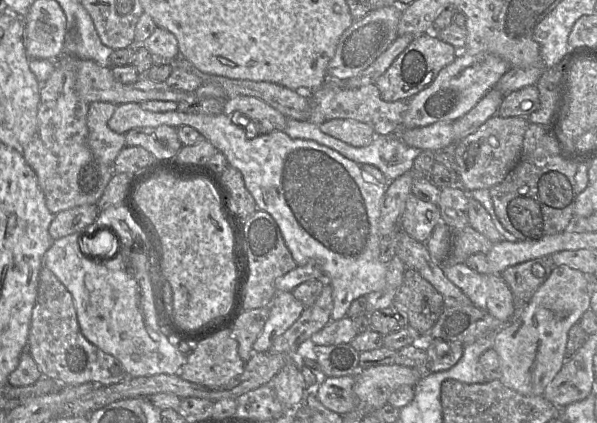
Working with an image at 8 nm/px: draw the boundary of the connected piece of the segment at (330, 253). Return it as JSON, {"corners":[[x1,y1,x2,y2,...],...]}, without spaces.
{"corners":[[125,103,117,105,108,125,112,131,119,134,126,134,134,128,160,125,175,128,187,125,196,129,203,138,225,155,230,166,241,172,245,187,253,196,257,209,269,213,276,221,296,264,319,265,323,280,332,287,333,308,330,316,332,321,347,316,353,300,385,287,387,263,380,260,378,223,386,184,379,184,369,179,358,163,315,141,293,139,280,130,249,138,245,130,234,124,224,113,190,114,178,110,151,112,143,109,140,103]]}

